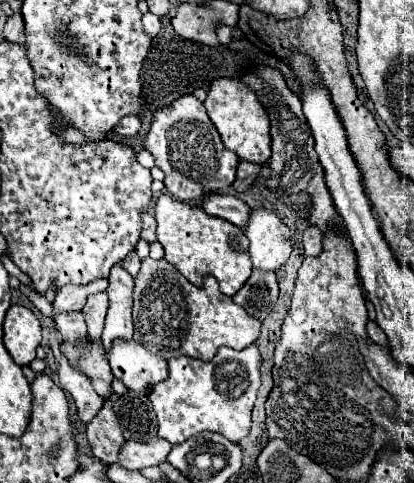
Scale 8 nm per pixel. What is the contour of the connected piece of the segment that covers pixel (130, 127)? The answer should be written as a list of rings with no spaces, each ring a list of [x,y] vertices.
[[[125,116],[117,124],[117,128],[113,128],[113,130],[121,136],[135,136],[139,132],[139,128],[141,128],[141,118],[139,116]]]

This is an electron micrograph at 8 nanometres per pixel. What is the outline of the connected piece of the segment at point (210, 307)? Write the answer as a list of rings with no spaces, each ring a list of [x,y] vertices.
[[[149,256],[141,262],[141,270],[135,278],[133,324],[133,340],[151,354],[163,358],[183,354],[199,360],[211,360],[219,346],[241,350],[253,344],[261,328],[259,320],[219,292],[219,284],[213,276],[207,274],[203,278],[203,286],[195,286],[165,258],[153,260]]]

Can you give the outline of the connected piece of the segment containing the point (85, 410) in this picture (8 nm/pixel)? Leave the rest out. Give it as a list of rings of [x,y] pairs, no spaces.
[[[61,356],[57,374],[59,374],[59,380],[61,380],[63,388],[73,396],[73,400],[77,404],[79,418],[83,422],[93,420],[93,416],[97,414],[97,410],[103,404],[103,398],[97,396],[91,380],[89,380],[89,376],[85,376],[79,368],[75,368],[65,356]]]

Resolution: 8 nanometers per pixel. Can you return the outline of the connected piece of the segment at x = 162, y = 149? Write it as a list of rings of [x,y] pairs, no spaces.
[[[193,94],[179,96],[169,106],[155,112],[145,138],[145,150],[153,154],[155,164],[165,172],[165,188],[177,200],[193,202],[201,196],[223,192],[235,180],[239,158],[223,146],[203,102],[199,102]]]

